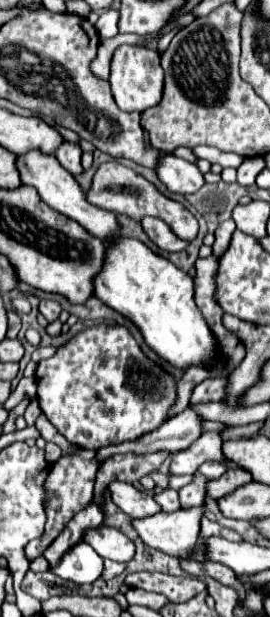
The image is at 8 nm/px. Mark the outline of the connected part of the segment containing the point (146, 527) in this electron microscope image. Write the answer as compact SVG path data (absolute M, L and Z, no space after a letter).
M194 507L174 513L156 513L152 517L132 519L132 527L146 545L176 559L188 559L198 539L202 511L202 507Z

